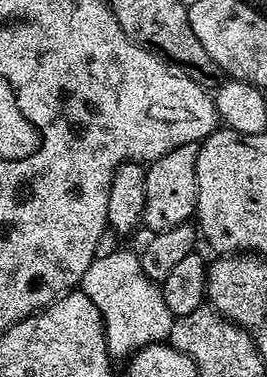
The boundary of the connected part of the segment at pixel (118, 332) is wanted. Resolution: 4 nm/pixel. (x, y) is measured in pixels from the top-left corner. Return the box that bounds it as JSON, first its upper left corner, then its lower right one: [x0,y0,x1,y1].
[79,251,175,361]

